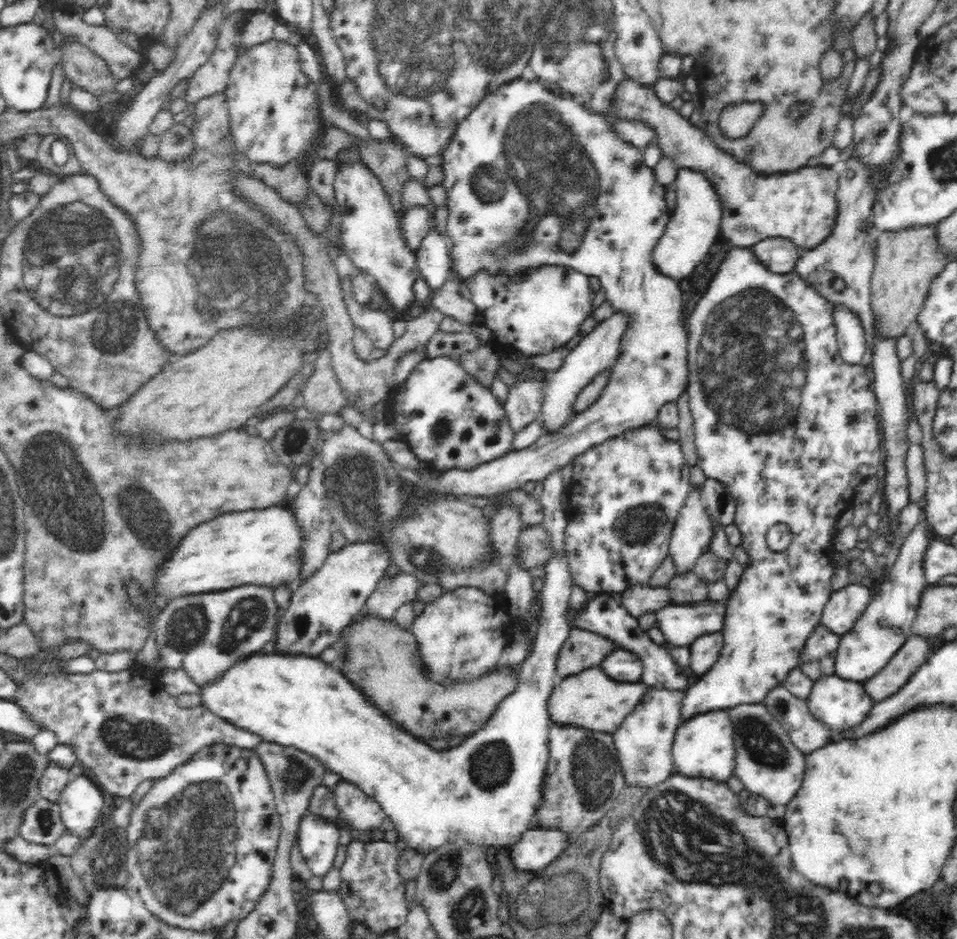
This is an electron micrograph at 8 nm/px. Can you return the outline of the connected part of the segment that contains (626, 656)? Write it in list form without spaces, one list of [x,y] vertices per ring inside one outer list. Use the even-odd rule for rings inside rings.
[[[614,648],[598,666],[602,672],[616,682],[640,682],[642,663],[636,655],[624,649]]]

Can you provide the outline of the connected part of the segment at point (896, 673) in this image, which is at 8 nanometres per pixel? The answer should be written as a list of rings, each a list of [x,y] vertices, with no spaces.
[[[912,634],[880,670],[861,682],[874,703],[894,694],[931,656],[930,645],[923,636]]]

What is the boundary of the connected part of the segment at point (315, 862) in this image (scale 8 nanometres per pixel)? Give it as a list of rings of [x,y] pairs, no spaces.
[[[306,813],[297,828],[297,847],[314,876],[324,876],[332,868],[339,846],[339,830],[319,814]]]

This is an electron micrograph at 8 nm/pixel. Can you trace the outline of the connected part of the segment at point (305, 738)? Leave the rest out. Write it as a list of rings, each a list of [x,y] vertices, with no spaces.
[[[554,472],[550,474],[543,482],[542,494],[538,498],[543,506],[543,522],[540,524],[544,533],[550,539],[550,549],[552,549],[552,558],[542,567],[544,567],[544,579],[541,581],[542,589],[542,606],[541,615],[538,616],[539,624],[534,639],[534,648],[528,656],[528,660],[522,662],[516,678],[518,678],[518,686],[512,691],[512,694],[508,698],[504,698],[502,702],[496,707],[494,714],[490,717],[490,720],[475,733],[462,742],[462,744],[454,747],[450,747],[448,750],[438,751],[432,750],[432,747],[426,746],[424,742],[416,740],[411,734],[403,732],[399,726],[393,724],[391,720],[388,720],[385,716],[382,716],[381,712],[372,706],[358,687],[354,686],[351,680],[344,676],[337,667],[330,666],[326,662],[322,662],[318,657],[304,656],[302,654],[251,654],[246,658],[238,658],[234,662],[234,666],[230,666],[224,674],[219,677],[213,678],[211,681],[204,683],[198,690],[200,696],[201,706],[206,710],[209,710],[218,718],[222,718],[229,724],[234,725],[237,728],[245,730],[250,734],[255,734],[256,737],[260,737],[261,742],[274,742],[277,745],[294,747],[300,749],[318,760],[322,761],[326,767],[329,768],[330,772],[338,773],[342,775],[343,780],[359,785],[359,787],[371,798],[374,798],[381,807],[384,809],[386,816],[390,817],[394,821],[394,828],[399,834],[399,839],[406,842],[408,848],[416,849],[422,854],[433,851],[436,847],[439,847],[442,843],[450,841],[464,840],[468,843],[482,843],[484,847],[500,848],[506,847],[506,850],[519,839],[520,833],[530,828],[530,822],[534,819],[533,814],[537,808],[542,806],[541,786],[543,785],[543,778],[545,776],[544,771],[547,766],[547,760],[549,755],[549,728],[553,722],[549,720],[549,714],[547,711],[547,700],[549,694],[552,692],[554,684],[557,684],[561,679],[557,676],[556,656],[558,656],[558,650],[562,648],[564,641],[568,638],[570,631],[573,629],[573,614],[569,607],[569,601],[573,594],[573,578],[570,572],[569,566],[569,555],[566,549],[565,531],[567,528],[568,520],[564,515],[564,506],[562,506],[562,492],[564,491],[564,485],[562,482],[562,473]]]

